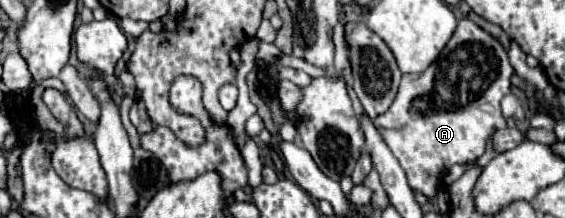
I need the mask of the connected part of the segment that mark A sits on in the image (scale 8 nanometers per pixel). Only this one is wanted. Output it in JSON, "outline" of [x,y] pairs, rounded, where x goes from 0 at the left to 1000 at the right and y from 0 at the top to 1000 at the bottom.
{"outline":[[[828,83],[811,101],[804,165],[750,339],[712,349],[697,477],[662,550],[662,578],[704,725],[733,881],[768,908],[786,771],[839,743],[857,706],[867,615],[897,578],[885,472],[903,431],[906,349],[896,220]]]}

